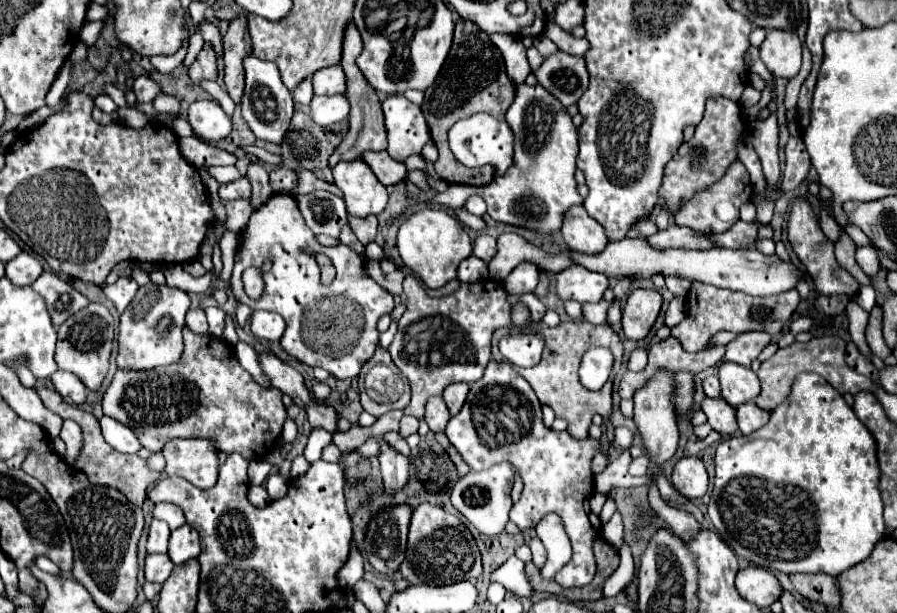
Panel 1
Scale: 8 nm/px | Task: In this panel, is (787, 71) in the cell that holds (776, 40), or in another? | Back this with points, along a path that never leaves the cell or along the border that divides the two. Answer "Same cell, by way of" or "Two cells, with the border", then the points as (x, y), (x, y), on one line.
Same cell, by way of (789, 54)

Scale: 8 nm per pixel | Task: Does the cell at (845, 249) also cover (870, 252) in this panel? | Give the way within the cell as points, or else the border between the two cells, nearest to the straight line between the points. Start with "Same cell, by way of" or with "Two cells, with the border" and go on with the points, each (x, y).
Two cells, with the border (858, 248), (856, 250), (857, 263), (860, 265), (860, 268), (870, 278), (872, 278)

